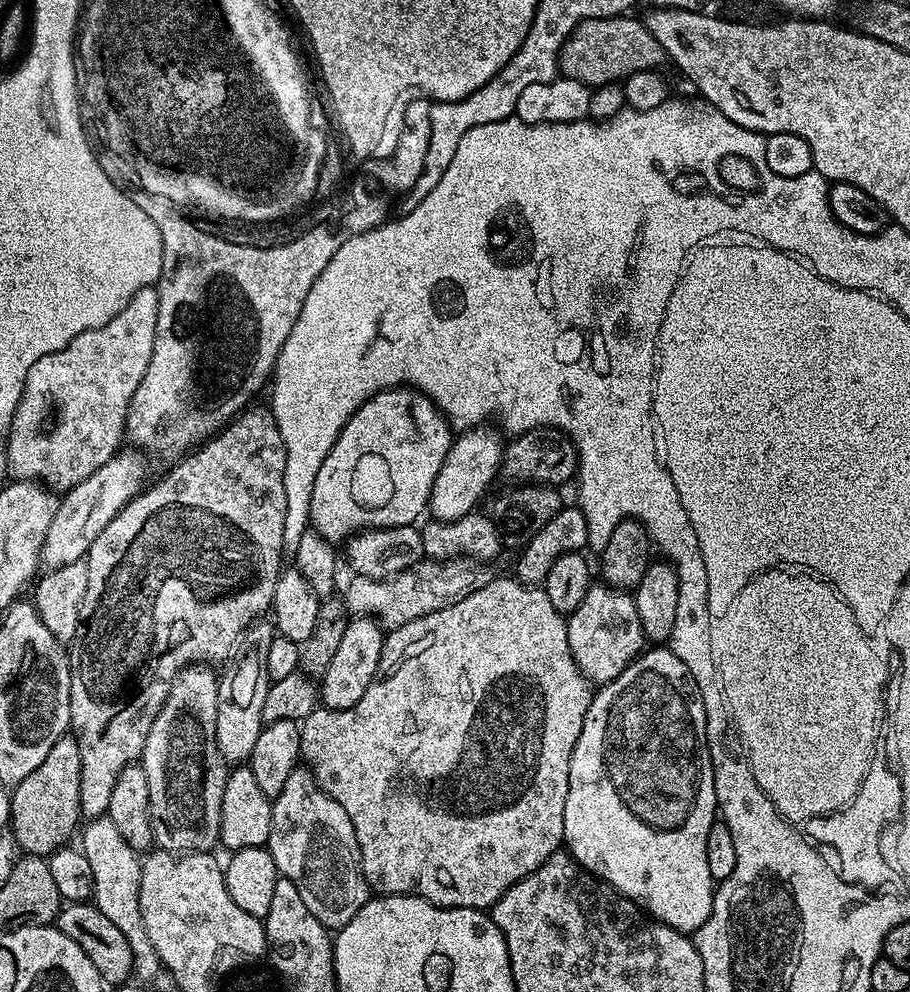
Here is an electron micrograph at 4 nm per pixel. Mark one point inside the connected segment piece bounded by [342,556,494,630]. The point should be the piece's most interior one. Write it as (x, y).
(429, 585)

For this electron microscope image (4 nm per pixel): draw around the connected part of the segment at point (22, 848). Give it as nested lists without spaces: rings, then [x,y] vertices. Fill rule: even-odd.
[[[66,734],[50,746],[50,754],[42,761],[42,766],[34,770],[34,774],[22,778],[20,784],[15,785],[10,792],[12,798],[12,814],[10,817],[10,835],[21,853],[45,858],[57,852],[69,843],[72,831],[81,823],[80,814],[80,755],[75,735]]]

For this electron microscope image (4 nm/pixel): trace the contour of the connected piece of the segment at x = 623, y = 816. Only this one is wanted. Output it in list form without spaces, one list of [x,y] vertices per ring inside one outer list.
[[[652,646],[641,651],[632,664],[626,666],[622,674],[618,674],[618,678],[603,685],[593,695],[586,710],[586,718],[582,722],[582,734],[578,734],[578,742],[574,742],[574,750],[570,754],[570,782],[564,807],[564,844],[572,859],[581,868],[611,886],[615,892],[633,900],[659,924],[685,934],[695,934],[704,925],[706,918],[710,918],[710,910],[716,897],[710,866],[706,862],[706,834],[710,834],[710,826],[718,819],[718,809],[714,794],[714,770],[706,734],[706,709],[700,700],[700,694],[696,688],[696,677],[690,674],[690,670],[686,670],[682,658],[675,656],[671,647]]]

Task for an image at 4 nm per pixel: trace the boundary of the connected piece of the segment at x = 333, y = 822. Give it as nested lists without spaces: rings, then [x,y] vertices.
[[[298,766],[286,778],[282,794],[272,800],[270,838],[266,845],[279,875],[298,886],[310,914],[329,930],[345,928],[370,898],[364,862],[350,814],[316,784],[307,767]]]

